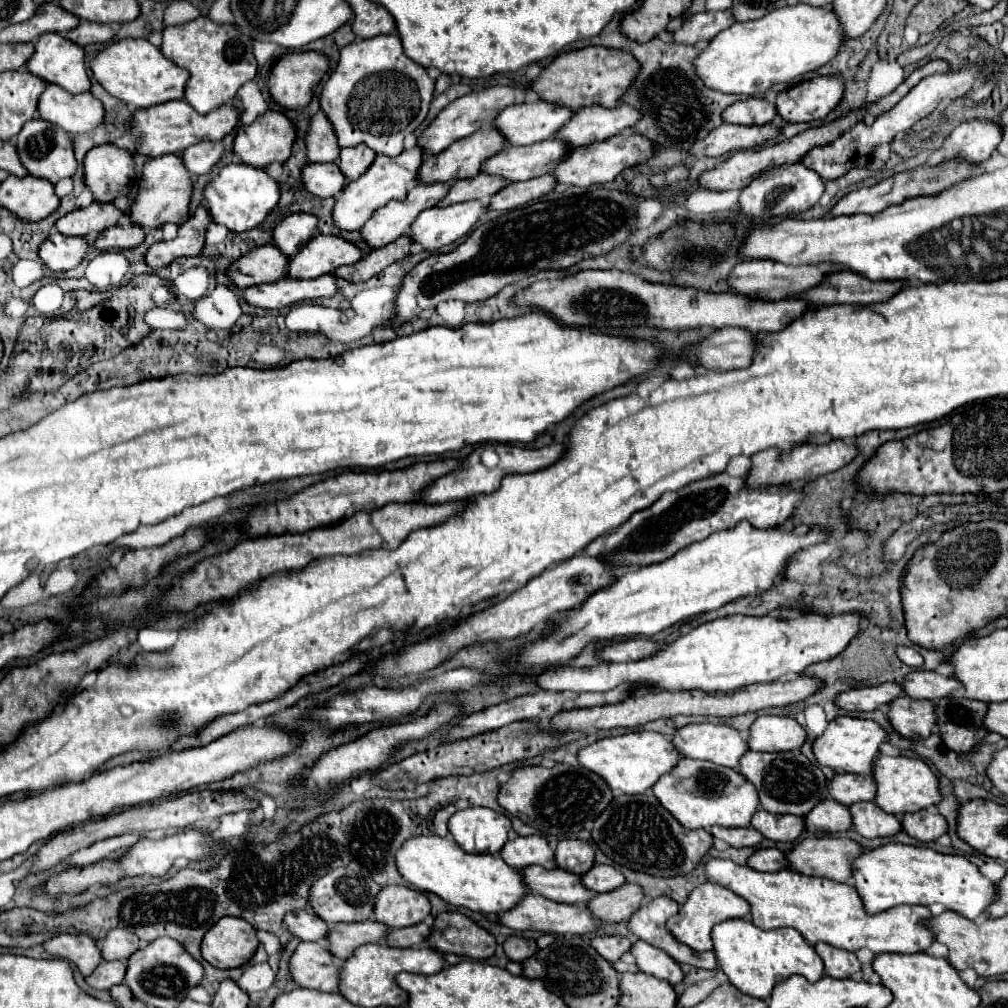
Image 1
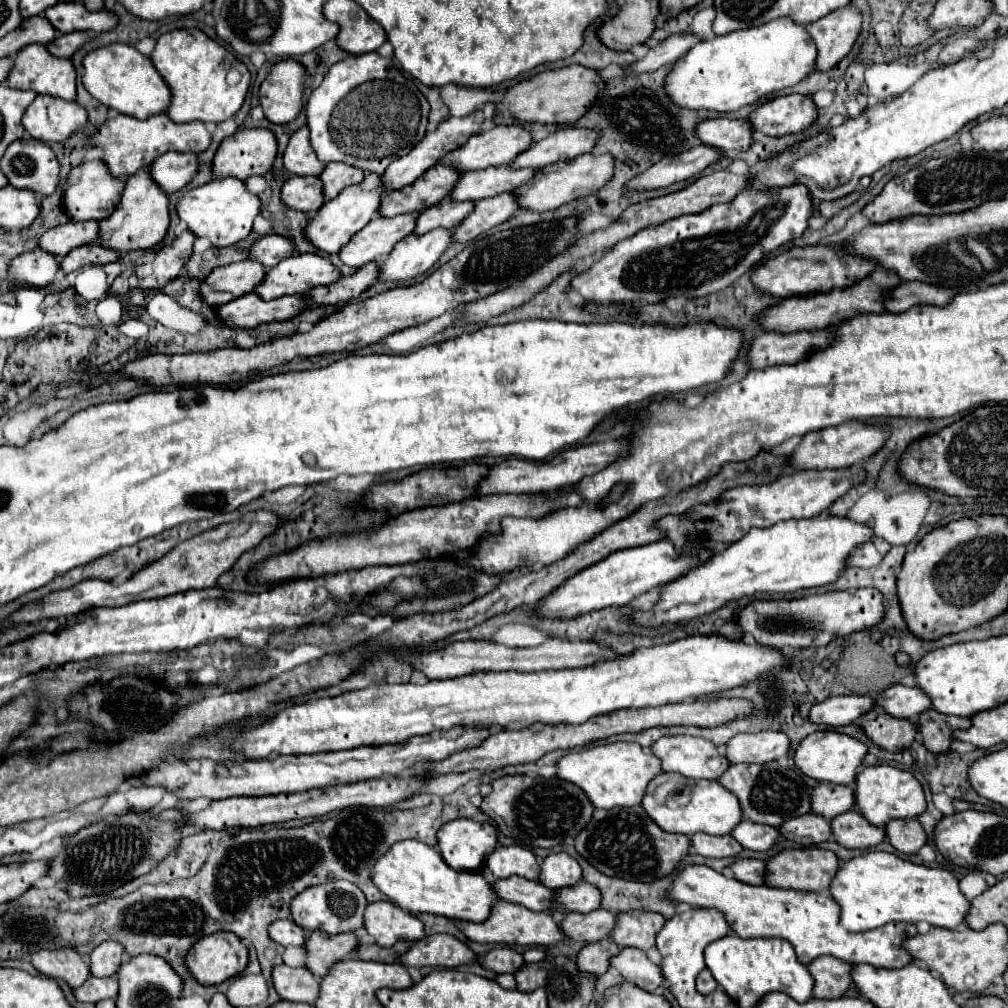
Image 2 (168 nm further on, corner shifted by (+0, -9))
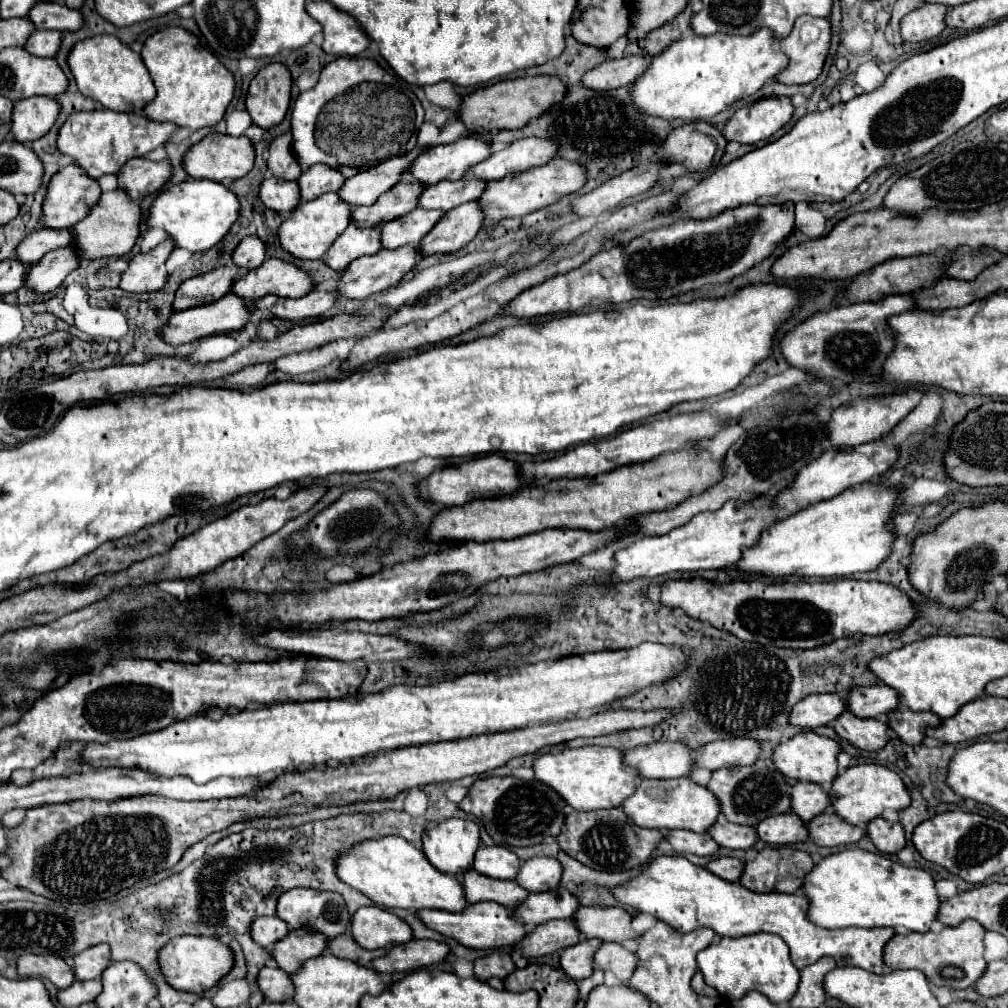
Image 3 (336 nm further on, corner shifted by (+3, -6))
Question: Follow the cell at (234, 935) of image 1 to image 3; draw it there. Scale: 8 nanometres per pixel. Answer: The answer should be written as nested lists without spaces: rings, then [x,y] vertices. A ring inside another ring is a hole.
[[[180,935],[170,939],[158,951],[158,965],[162,975],[166,977],[166,983],[178,991],[188,991],[188,993],[204,993],[212,989],[232,969],[232,963],[234,957],[230,947],[212,937]]]

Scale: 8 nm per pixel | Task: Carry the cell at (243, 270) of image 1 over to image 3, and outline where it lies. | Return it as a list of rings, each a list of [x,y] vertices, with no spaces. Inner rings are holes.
[[[226,265],[210,273],[186,279],[176,291],[172,309],[184,311],[190,307],[198,307],[198,305],[206,305],[222,299],[232,289],[232,279],[236,279],[236,275],[238,275],[238,267]],[[192,299],[204,299],[204,301],[192,301]]]

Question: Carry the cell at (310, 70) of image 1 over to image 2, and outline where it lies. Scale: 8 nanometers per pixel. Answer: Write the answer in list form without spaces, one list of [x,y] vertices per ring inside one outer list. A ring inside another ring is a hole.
[[[279,60],[259,90],[261,108],[273,124],[293,122],[303,108],[303,88],[307,70],[297,60]]]

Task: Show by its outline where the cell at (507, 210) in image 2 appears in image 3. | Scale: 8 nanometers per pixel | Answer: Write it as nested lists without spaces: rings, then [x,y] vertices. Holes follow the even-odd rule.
[[[476,201],[446,211],[444,217],[440,217],[440,221],[434,225],[434,229],[420,241],[420,253],[456,253],[474,239],[474,235],[482,227],[482,219],[484,213],[480,211],[480,205]]]

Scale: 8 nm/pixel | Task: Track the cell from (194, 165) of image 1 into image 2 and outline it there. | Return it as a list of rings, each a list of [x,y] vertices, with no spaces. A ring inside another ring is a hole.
[[[167,152],[157,158],[157,164],[151,164],[151,174],[157,184],[165,192],[175,192],[187,186],[199,170],[197,154],[181,154],[181,152]]]

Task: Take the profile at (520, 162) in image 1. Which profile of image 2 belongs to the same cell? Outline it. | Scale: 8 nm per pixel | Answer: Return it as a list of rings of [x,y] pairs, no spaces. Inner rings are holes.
[[[511,164],[463,172],[455,190],[451,192],[451,198],[453,200],[483,200],[503,192],[513,192],[521,184],[529,182],[535,176],[535,172],[537,172],[535,168],[515,170]]]

